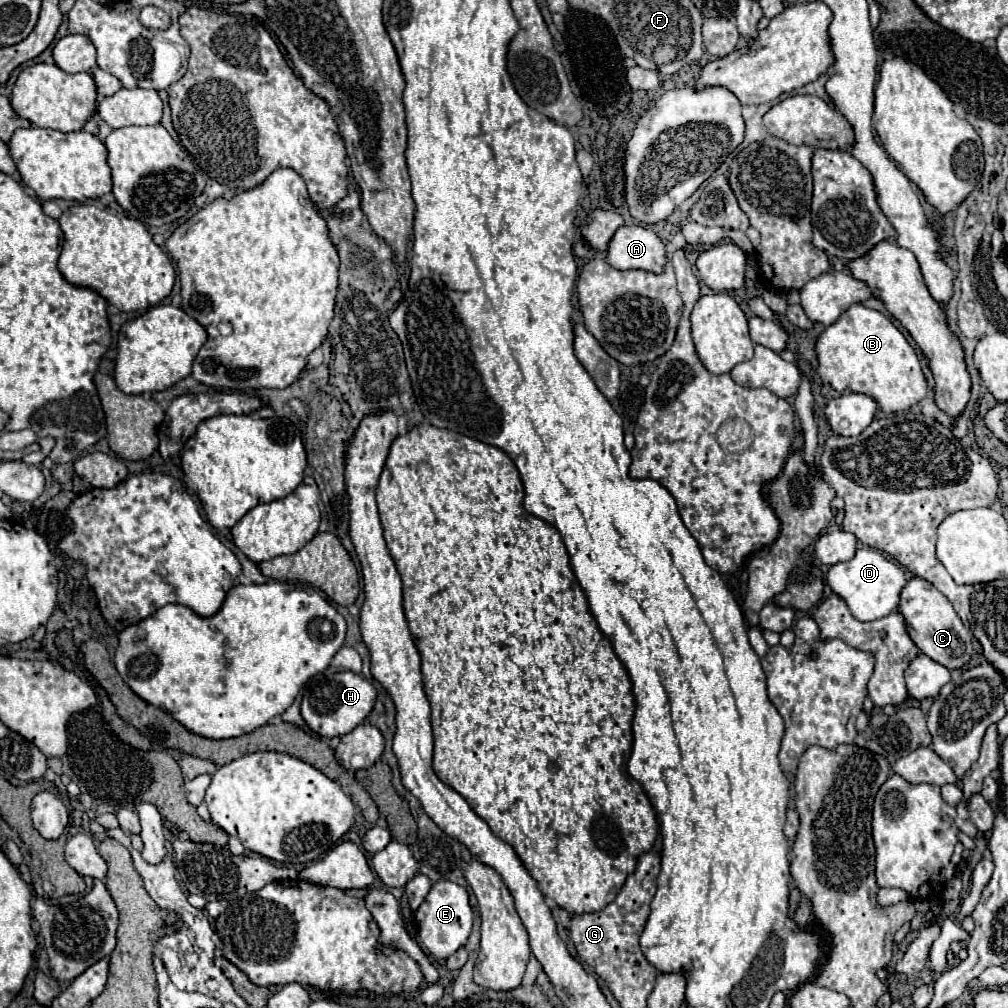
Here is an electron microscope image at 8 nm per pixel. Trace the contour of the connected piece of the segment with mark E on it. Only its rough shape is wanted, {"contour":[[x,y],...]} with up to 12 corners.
{"contour":[[436,882],[416,910],[422,948],[448,958],[466,944],[468,892]]}

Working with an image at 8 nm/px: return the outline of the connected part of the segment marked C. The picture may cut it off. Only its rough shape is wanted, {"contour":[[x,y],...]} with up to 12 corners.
{"contour":[[910,578],[900,612],[922,654],[950,670],[974,654],[950,600]]}

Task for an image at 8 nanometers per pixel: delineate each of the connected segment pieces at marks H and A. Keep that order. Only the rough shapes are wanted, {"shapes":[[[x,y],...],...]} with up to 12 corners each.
{"shapes":[[[354,672],[318,674],[302,718],[324,738],[368,718],[376,688]],[[620,226],[608,246],[618,270],[662,274],[666,244],[644,226]]]}

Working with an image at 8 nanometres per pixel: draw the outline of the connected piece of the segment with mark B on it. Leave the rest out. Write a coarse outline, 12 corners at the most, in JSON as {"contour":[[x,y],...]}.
{"contour":[[852,304],[816,340],[838,392],[902,412],[926,396],[904,334]]}

